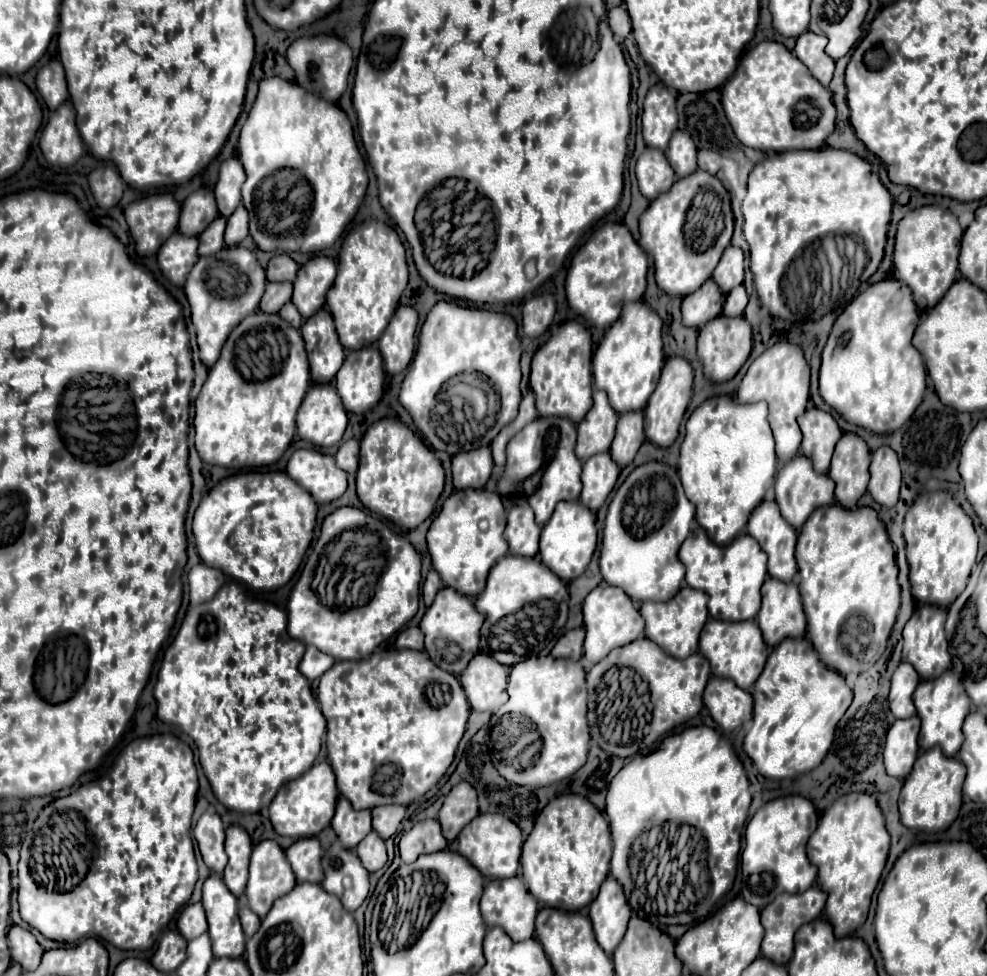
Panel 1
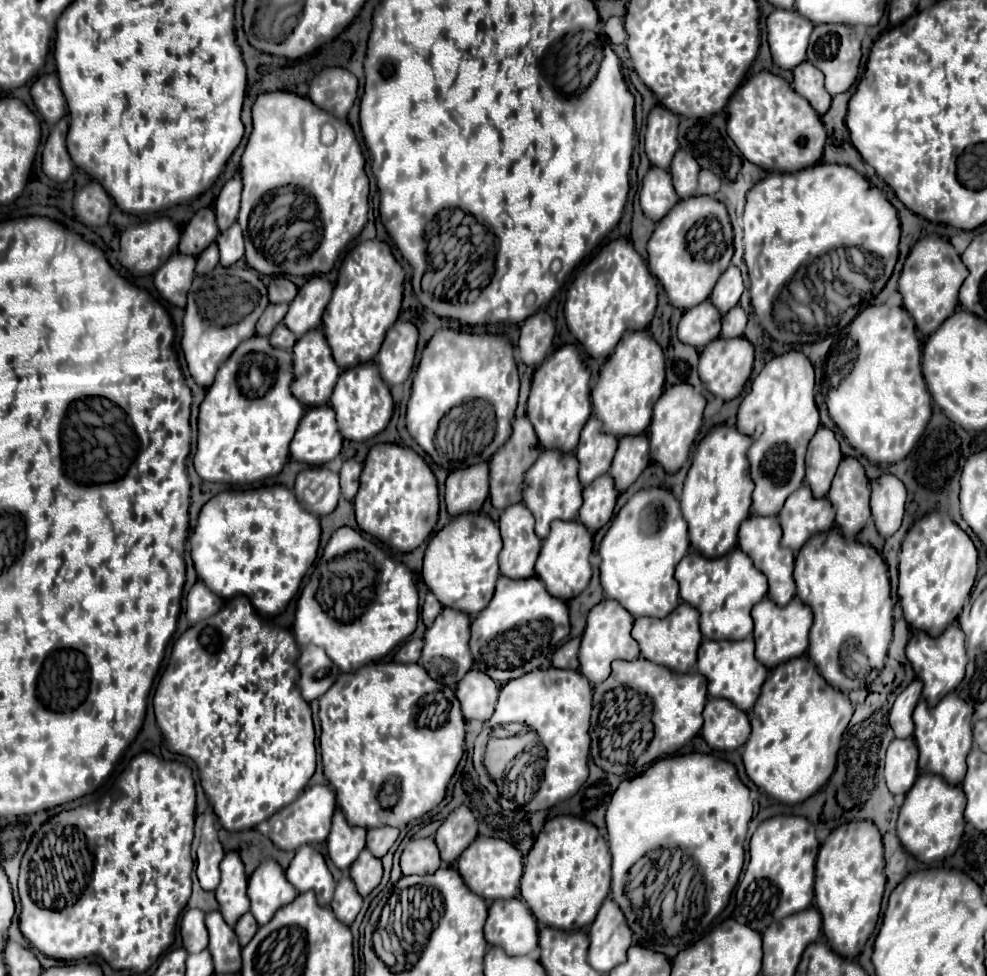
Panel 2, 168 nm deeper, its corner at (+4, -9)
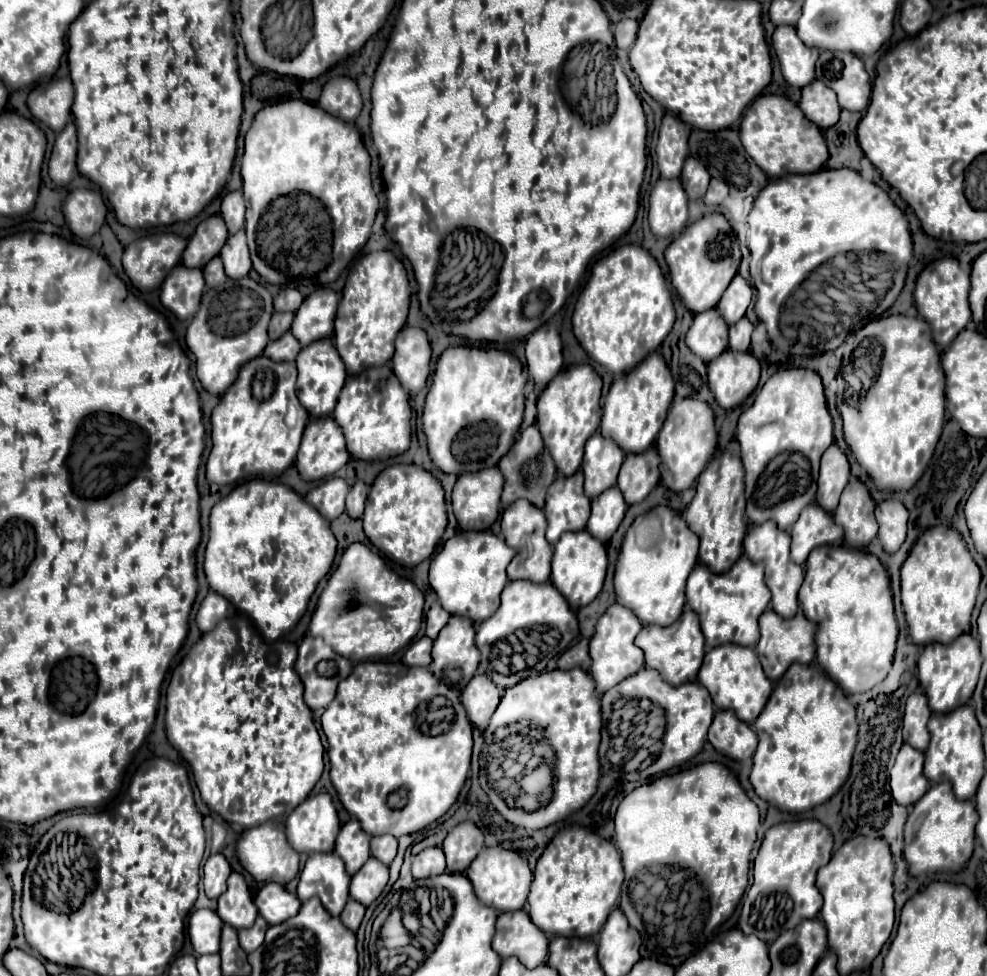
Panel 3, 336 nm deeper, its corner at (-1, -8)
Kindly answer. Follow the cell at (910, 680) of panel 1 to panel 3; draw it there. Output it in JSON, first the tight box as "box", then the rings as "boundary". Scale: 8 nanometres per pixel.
{"box":[903,691,931,751],"boundary":[[[917,691],[907,699],[905,705],[905,717],[903,717],[903,739],[911,747],[925,751],[929,745],[929,733],[927,733],[927,721],[931,717],[931,709],[927,705],[925,693]]]}

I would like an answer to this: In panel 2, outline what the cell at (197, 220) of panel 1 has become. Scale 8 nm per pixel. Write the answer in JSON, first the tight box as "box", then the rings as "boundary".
{"box":[178,208,218,256],"boundary":[[[200,208],[182,232],[182,240],[178,250],[188,256],[198,256],[208,244],[212,244],[218,236],[216,216],[212,208]]]}

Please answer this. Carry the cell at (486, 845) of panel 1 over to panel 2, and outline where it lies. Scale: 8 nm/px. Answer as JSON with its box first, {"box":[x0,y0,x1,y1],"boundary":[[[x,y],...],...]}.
{"box":[458,836,522,900],"boundary":[[[478,836],[458,858],[458,872],[462,872],[462,878],[466,880],[466,886],[482,896],[484,900],[506,900],[516,896],[518,882],[522,876],[522,854],[512,844],[500,838],[486,838]]]}

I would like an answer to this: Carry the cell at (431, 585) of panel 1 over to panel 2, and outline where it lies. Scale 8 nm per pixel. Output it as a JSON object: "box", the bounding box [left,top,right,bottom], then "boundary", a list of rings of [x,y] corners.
{"box":[422,592,442,626],"boundary":[[[432,592],[426,594],[426,600],[424,600],[424,606],[422,606],[422,620],[426,626],[430,626],[434,622],[434,618],[440,614],[442,610],[442,604],[436,600],[436,596]]]}

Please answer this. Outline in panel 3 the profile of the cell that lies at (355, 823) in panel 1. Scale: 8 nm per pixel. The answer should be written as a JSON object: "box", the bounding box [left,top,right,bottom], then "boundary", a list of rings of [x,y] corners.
{"box":[335,819,369,875],"boundary":[[[351,819],[341,827],[335,853],[343,859],[349,875],[355,875],[369,859],[369,835],[361,829],[357,819]]]}

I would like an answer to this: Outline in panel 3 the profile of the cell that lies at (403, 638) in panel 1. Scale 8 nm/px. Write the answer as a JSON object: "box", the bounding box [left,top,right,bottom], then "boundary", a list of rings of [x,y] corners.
{"box":[403,637,433,667],"boundary":[[[421,637],[417,641],[413,641],[405,655],[403,655],[403,663],[409,665],[409,667],[429,667],[431,663],[431,647],[433,647],[433,641],[427,639],[427,637]]]}

